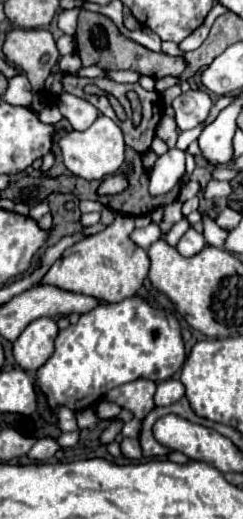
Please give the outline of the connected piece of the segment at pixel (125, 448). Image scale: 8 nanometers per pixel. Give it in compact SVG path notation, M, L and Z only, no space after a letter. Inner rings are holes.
M123 439L121 443L121 451L127 459L141 459L143 453L141 453L141 445L137 439Z

